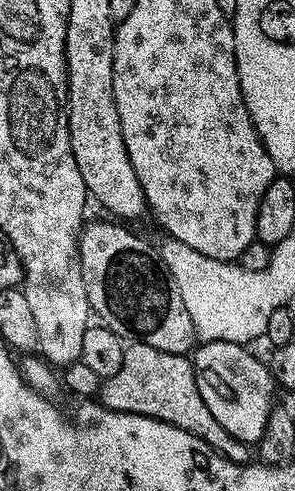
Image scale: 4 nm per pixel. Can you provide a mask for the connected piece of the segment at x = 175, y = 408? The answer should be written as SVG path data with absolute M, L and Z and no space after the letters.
M141 343L127 344L120 371L101 382L100 401L106 408L121 413L139 413L164 423L172 423L194 437L204 439L227 461L246 463L251 460L251 446L228 435L228 431L224 431L224 427L220 427L220 423L212 417L212 412L208 411L207 404L201 398L200 388L197 387L194 363L189 356L160 351Z

